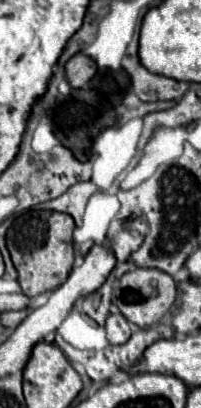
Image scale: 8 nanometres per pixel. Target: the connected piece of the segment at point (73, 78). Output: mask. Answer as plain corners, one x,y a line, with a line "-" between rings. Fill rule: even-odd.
75,54
67,64
65,64
65,76
67,82
73,88
81,88
85,82
89,82
93,78
93,74
97,72
95,62
89,56
83,54

